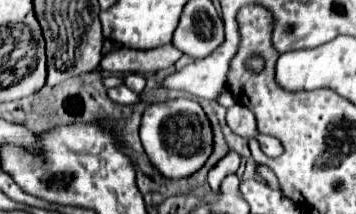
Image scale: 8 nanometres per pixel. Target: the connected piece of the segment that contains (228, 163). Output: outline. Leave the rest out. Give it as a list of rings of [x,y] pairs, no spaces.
[[[231,150],[231,152],[209,172],[207,182],[209,182],[211,190],[217,194],[217,192],[219,192],[219,186],[221,186],[221,180],[223,180],[225,176],[229,176],[229,174],[235,174],[237,168],[239,168],[239,154]]]

